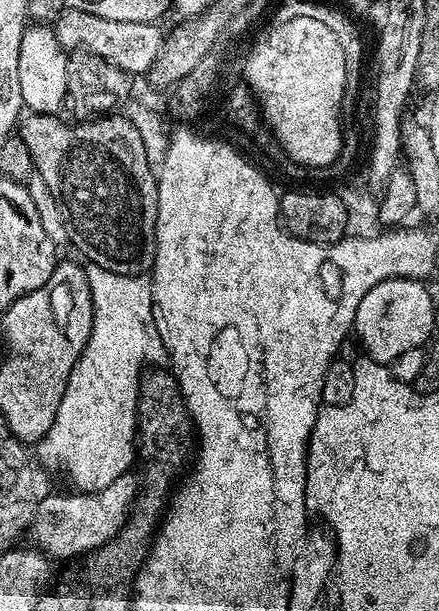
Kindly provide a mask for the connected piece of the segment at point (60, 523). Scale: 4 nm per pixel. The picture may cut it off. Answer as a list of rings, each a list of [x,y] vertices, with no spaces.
[[[127,473],[116,477],[112,485],[99,491],[70,493],[74,495],[43,494],[39,498],[38,513],[32,524],[32,536],[38,542],[35,543],[37,550],[50,557],[59,555],[62,559],[70,559],[73,555],[84,555],[97,547],[103,547],[126,524],[139,490],[139,476]]]

